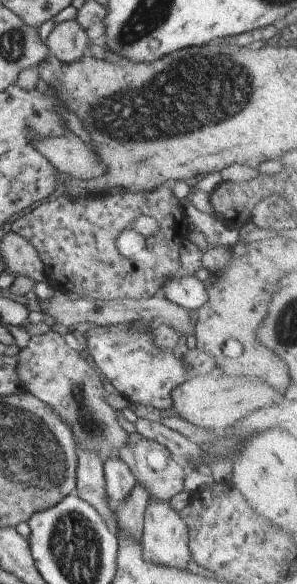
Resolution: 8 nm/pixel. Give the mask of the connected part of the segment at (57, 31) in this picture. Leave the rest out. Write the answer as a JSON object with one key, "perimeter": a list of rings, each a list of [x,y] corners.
{"perimeter":[[[64,20],[57,23],[45,39],[49,53],[54,54],[61,62],[77,60],[82,55],[89,37],[75,20]]]}

